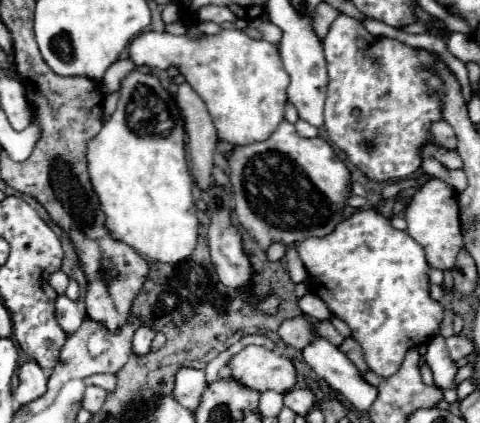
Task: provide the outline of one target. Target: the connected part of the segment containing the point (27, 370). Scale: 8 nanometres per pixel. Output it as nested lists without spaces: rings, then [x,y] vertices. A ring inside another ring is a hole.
[[[34,360],[18,366],[18,378],[20,378],[20,384],[16,390],[18,404],[28,404],[46,392],[48,376]]]

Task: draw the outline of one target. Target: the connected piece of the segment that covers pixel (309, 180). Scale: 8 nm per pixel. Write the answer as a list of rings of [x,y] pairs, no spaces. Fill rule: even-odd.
[[[282,120],[268,140],[248,146],[236,146],[226,156],[226,160],[230,166],[230,186],[238,220],[258,240],[258,244],[264,250],[274,240],[282,240],[284,244],[294,244],[302,242],[308,236],[326,236],[344,218],[344,202],[350,184],[348,168],[334,154],[332,146],[326,140],[302,138],[296,132],[294,124],[290,124],[288,120]]]

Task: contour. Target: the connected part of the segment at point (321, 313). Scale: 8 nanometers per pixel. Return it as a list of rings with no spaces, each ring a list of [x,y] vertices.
[[[310,292],[298,300],[298,306],[306,316],[310,316],[314,320],[328,320],[332,316],[328,306],[316,294],[310,294]]]

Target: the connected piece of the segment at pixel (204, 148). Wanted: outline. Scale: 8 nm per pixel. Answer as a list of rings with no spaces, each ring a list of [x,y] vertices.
[[[184,82],[178,86],[176,102],[186,122],[192,174],[196,178],[196,184],[202,190],[206,190],[212,184],[212,164],[214,164],[214,150],[218,144],[218,132],[206,110],[206,104],[190,88],[190,84]]]

